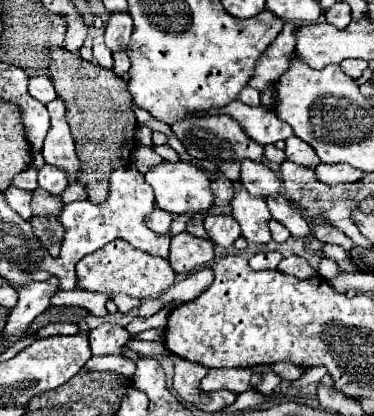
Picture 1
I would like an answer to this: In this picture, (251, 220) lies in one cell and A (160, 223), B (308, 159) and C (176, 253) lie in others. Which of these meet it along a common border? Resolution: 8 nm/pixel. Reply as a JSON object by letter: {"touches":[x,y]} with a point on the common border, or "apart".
{"A":"apart","B":"apart","C":"apart"}

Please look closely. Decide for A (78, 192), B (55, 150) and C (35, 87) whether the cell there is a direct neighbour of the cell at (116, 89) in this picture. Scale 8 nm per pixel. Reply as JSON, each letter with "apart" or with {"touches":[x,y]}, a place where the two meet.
{"A":{"touches":[85,189]},"B":{"touches":[71,135]},"C":{"touches":[53,85]}}

